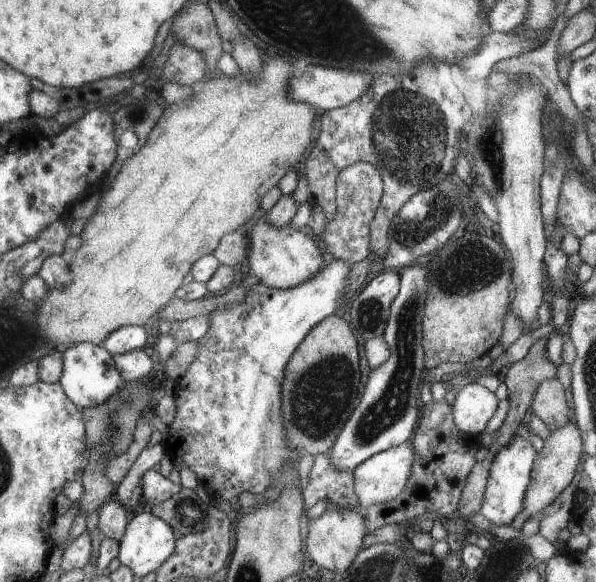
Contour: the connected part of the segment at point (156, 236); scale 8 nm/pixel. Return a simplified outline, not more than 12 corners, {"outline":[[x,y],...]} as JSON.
{"outline":[[266,59],[124,159],[46,288],[50,345],[154,319],[304,155]]}

